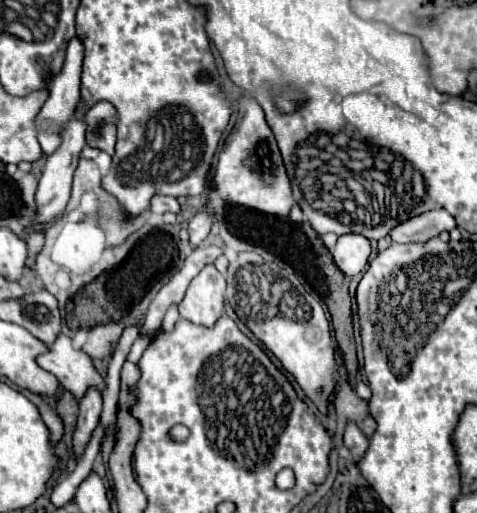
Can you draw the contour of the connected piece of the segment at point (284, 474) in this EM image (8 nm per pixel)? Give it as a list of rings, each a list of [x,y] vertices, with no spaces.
[[[285,468],[277,474],[275,478],[275,484],[281,488],[281,490],[291,489],[295,485],[294,472],[290,468]]]

